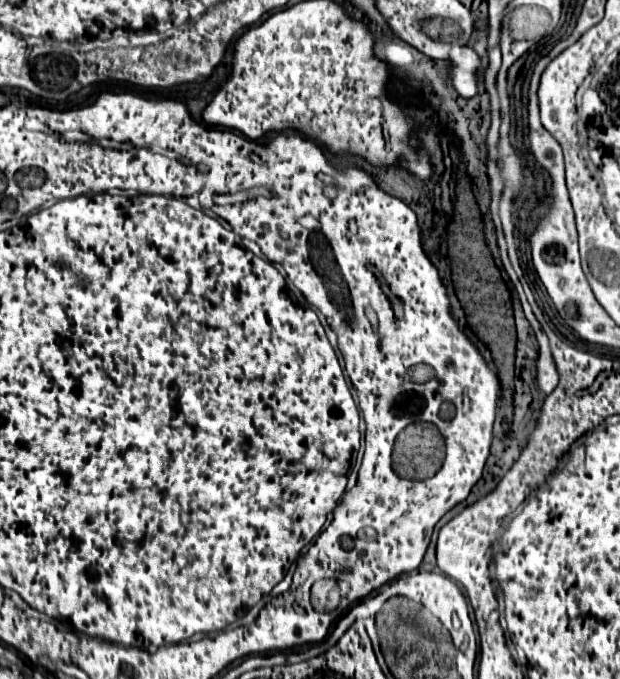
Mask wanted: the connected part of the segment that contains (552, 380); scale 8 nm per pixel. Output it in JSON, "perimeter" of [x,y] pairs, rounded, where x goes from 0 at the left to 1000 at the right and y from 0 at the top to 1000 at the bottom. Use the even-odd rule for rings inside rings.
{"perimeter":[[[855,467],[855,476],[865,487],[865,496],[868,496],[868,505],[871,505],[871,526],[868,526],[868,567],[871,573],[884,582],[894,576],[894,570],[900,567],[900,543],[897,543],[897,535],[894,535],[894,526],[887,520],[887,502],[884,496],[877,493],[877,487],[871,485],[871,476],[865,473],[865,467]]]}

